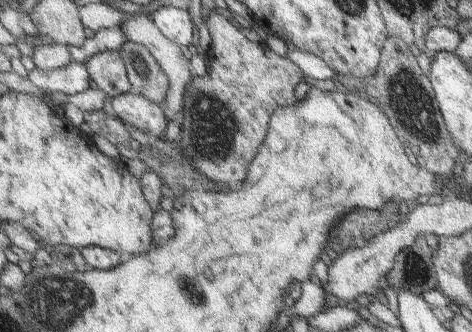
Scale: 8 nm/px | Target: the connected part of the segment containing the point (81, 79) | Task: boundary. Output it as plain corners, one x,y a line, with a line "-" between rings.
71,62
58,70
44,70
39,67
27,71
28,80
35,88
49,92
65,92
68,95
80,94
91,87
89,68
79,62

